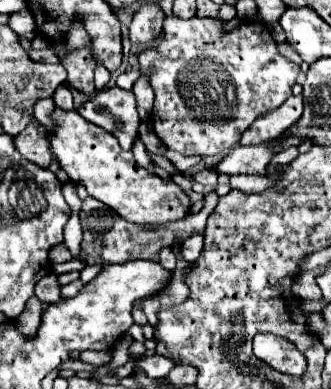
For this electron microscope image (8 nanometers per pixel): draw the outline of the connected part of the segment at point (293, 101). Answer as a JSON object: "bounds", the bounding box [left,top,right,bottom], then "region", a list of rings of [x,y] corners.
{"bounds":[240,94,302,144],"region":[[[302,94],[290,96],[276,112],[268,112],[268,116],[260,116],[248,132],[244,132],[240,144],[262,144],[274,140],[276,136],[284,134],[290,126],[294,126],[302,116]]]}

